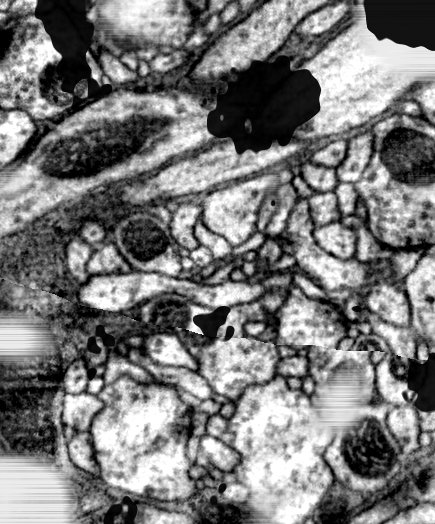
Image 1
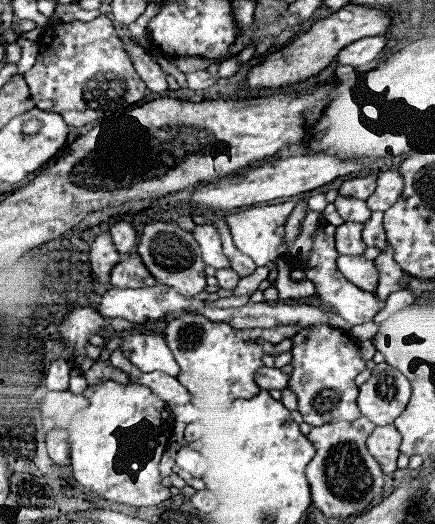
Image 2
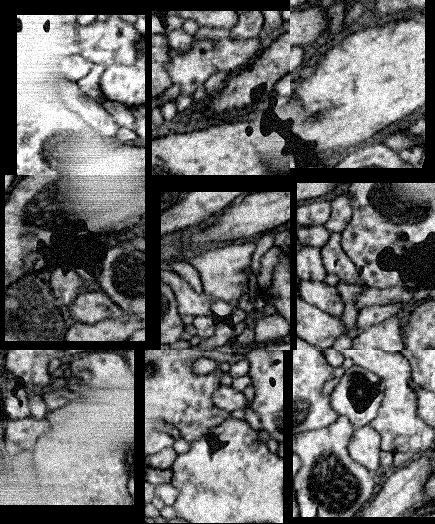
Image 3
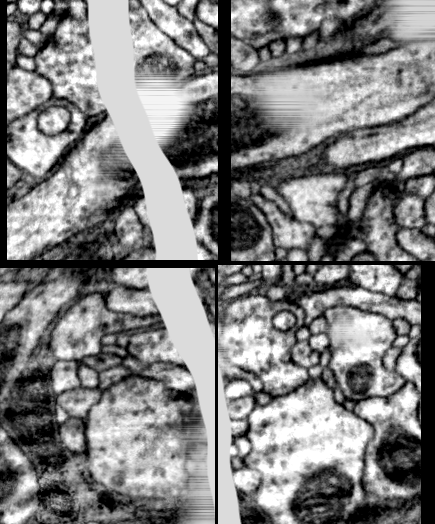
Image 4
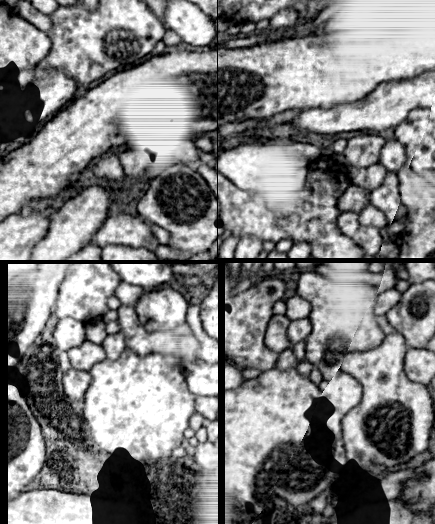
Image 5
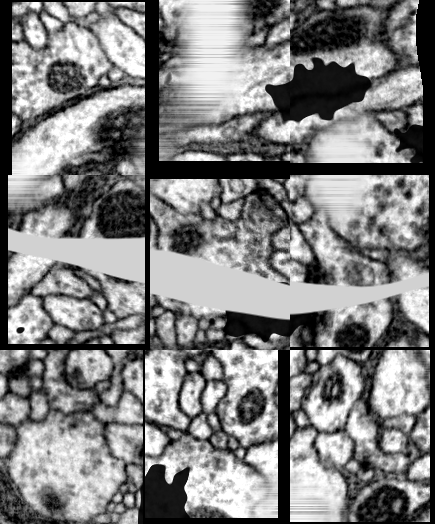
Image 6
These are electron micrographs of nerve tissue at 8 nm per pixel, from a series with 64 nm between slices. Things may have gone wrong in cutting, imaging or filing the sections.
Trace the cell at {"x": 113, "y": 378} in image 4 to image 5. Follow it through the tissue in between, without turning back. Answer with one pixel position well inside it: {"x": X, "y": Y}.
{"x": 115, "y": 344}

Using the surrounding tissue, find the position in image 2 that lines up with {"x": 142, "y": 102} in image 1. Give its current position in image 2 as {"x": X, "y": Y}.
{"x": 181, "y": 116}

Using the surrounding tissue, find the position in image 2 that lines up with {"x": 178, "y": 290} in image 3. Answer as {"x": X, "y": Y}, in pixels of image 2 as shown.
{"x": 206, "y": 243}

